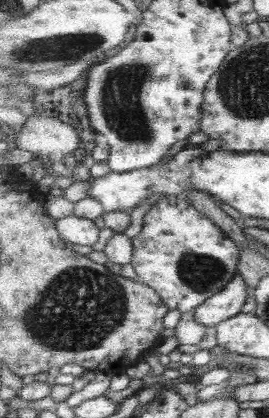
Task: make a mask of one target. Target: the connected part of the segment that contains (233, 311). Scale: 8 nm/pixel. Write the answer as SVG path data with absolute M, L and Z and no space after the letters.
M240 272L222 292L208 299L195 312L197 319L206 326L216 328L217 324L238 316L251 298L251 286Z

